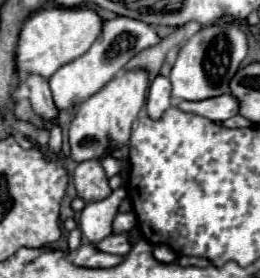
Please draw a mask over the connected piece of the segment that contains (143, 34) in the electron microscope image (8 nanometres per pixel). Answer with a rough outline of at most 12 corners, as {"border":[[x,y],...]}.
{"border":[[113,17],[87,53],[49,79],[59,111],[107,85],[161,37]]}

